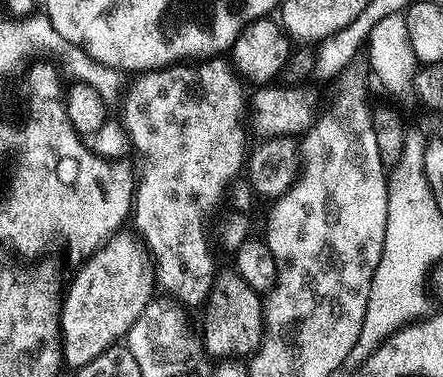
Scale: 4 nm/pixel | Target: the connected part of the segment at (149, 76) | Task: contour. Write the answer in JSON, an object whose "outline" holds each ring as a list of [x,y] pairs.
{"outline":[[[219,56],[209,60],[198,60],[193,64],[179,64],[176,66],[165,66],[160,70],[148,70],[137,75],[138,78],[133,80],[129,87],[128,93],[125,95],[124,101],[121,103],[122,115],[120,120],[130,133],[130,140],[135,151],[146,157],[146,171],[140,174],[134,192],[134,204],[132,207],[132,223],[133,229],[137,231],[147,249],[150,251],[154,259],[154,268],[156,271],[156,282],[159,287],[162,286],[166,290],[172,290],[176,294],[183,294],[186,298],[205,299],[210,289],[210,279],[216,273],[216,265],[214,266],[214,258],[210,255],[210,246],[206,243],[206,230],[202,227],[202,210],[198,206],[214,206],[222,198],[222,192],[226,188],[230,177],[233,174],[241,175],[244,170],[244,163],[248,158],[248,145],[246,146],[246,136],[242,132],[242,126],[238,123],[238,117],[244,114],[244,94],[242,98],[242,86],[233,65],[225,57]]]}

